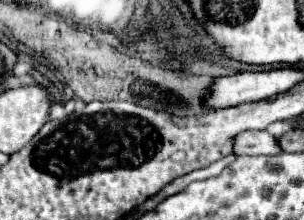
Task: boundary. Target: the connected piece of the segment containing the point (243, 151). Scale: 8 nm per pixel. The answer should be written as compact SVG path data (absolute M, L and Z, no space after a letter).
M287 121L274 122L265 131L245 131L234 139L234 155L276 155L278 139L286 133Z

